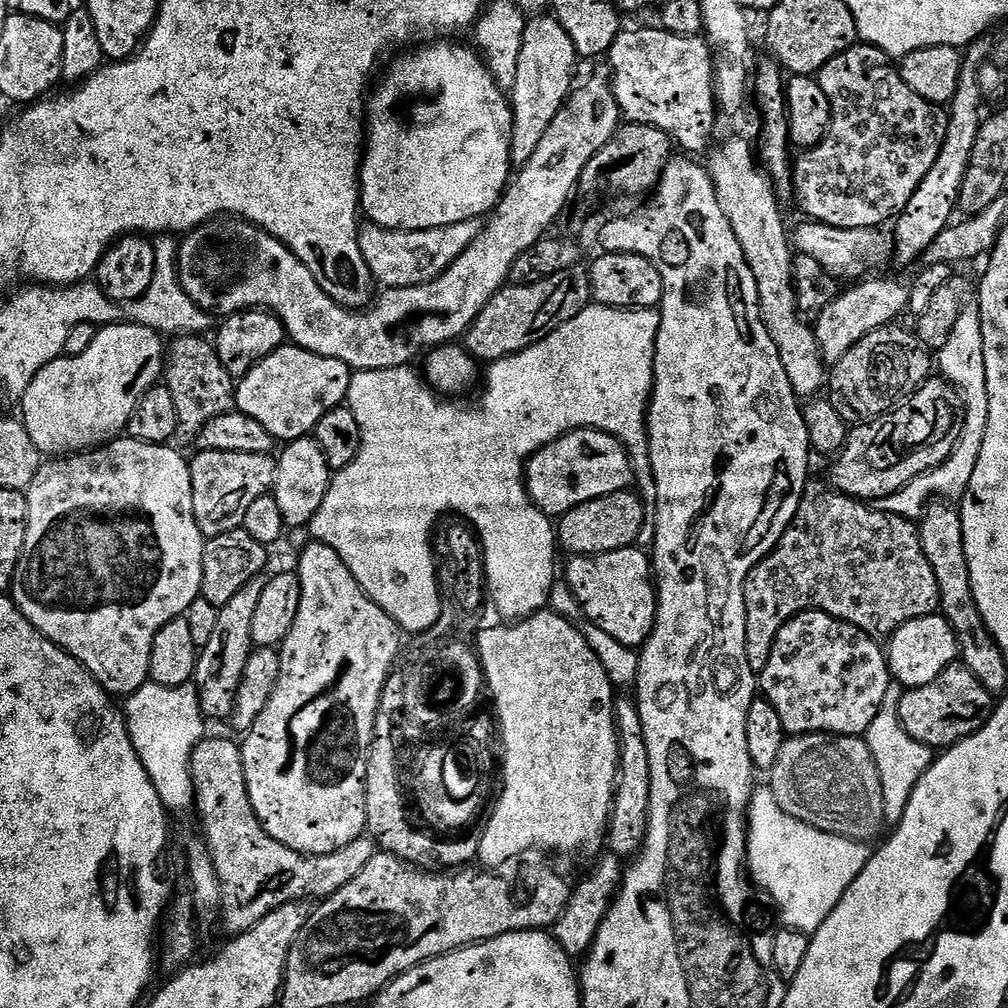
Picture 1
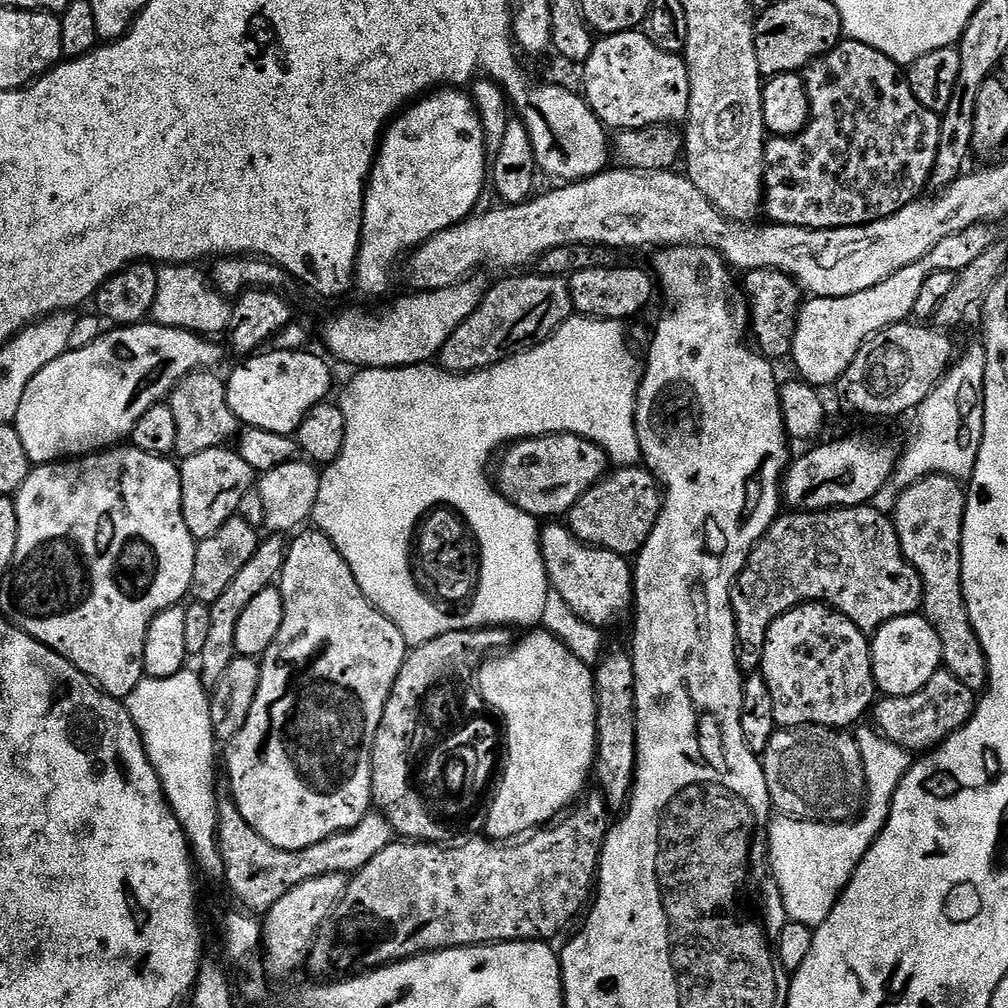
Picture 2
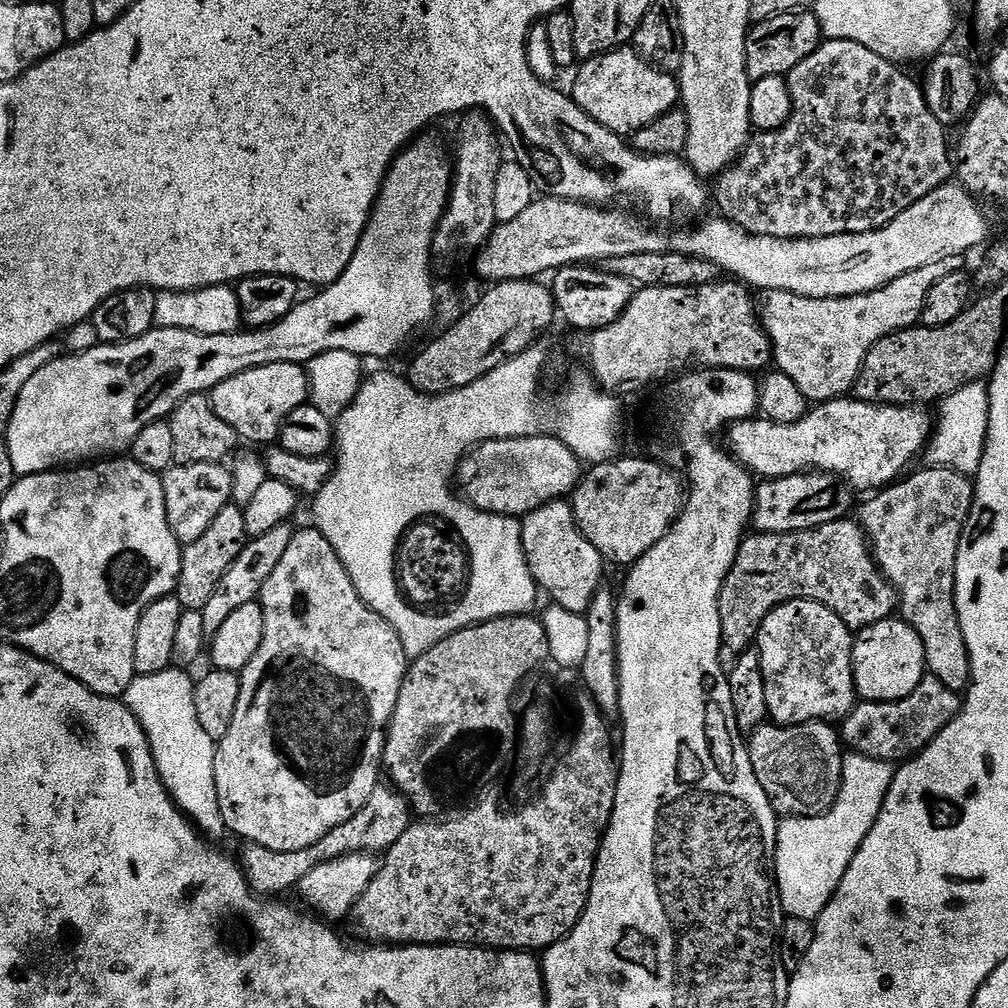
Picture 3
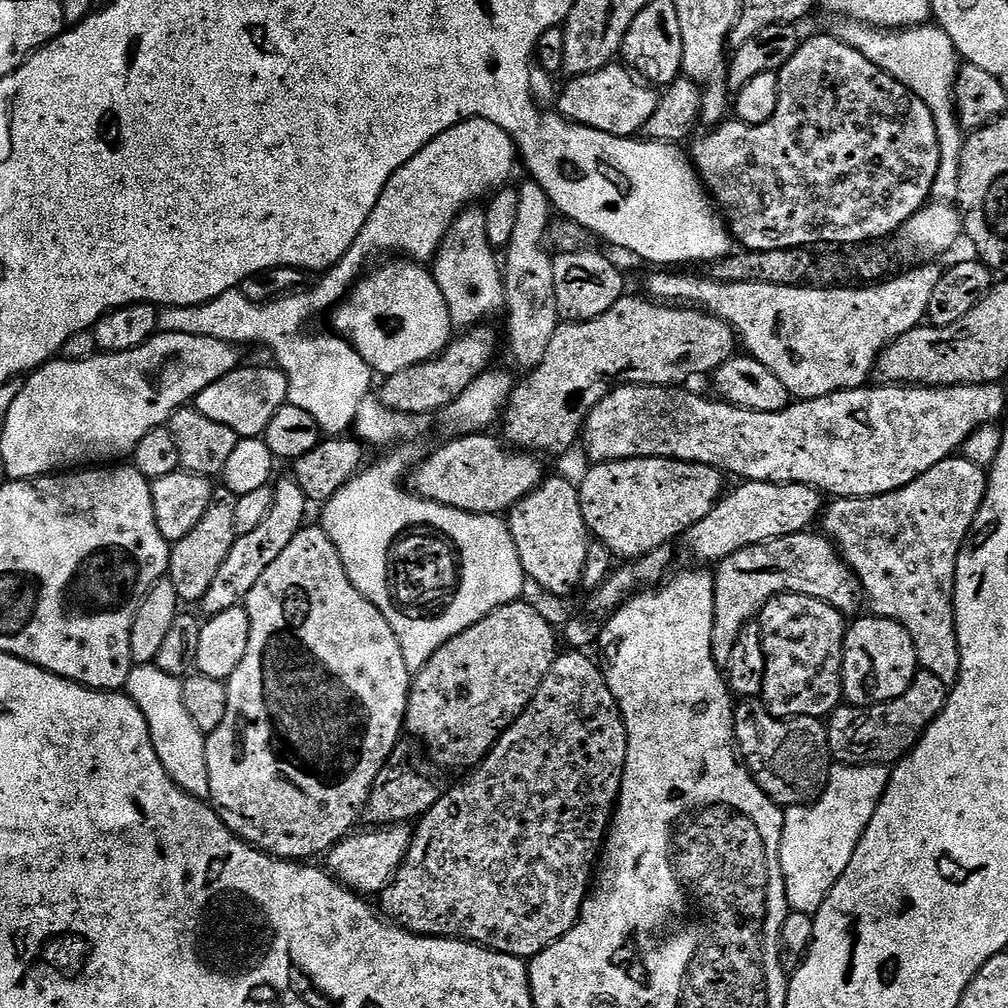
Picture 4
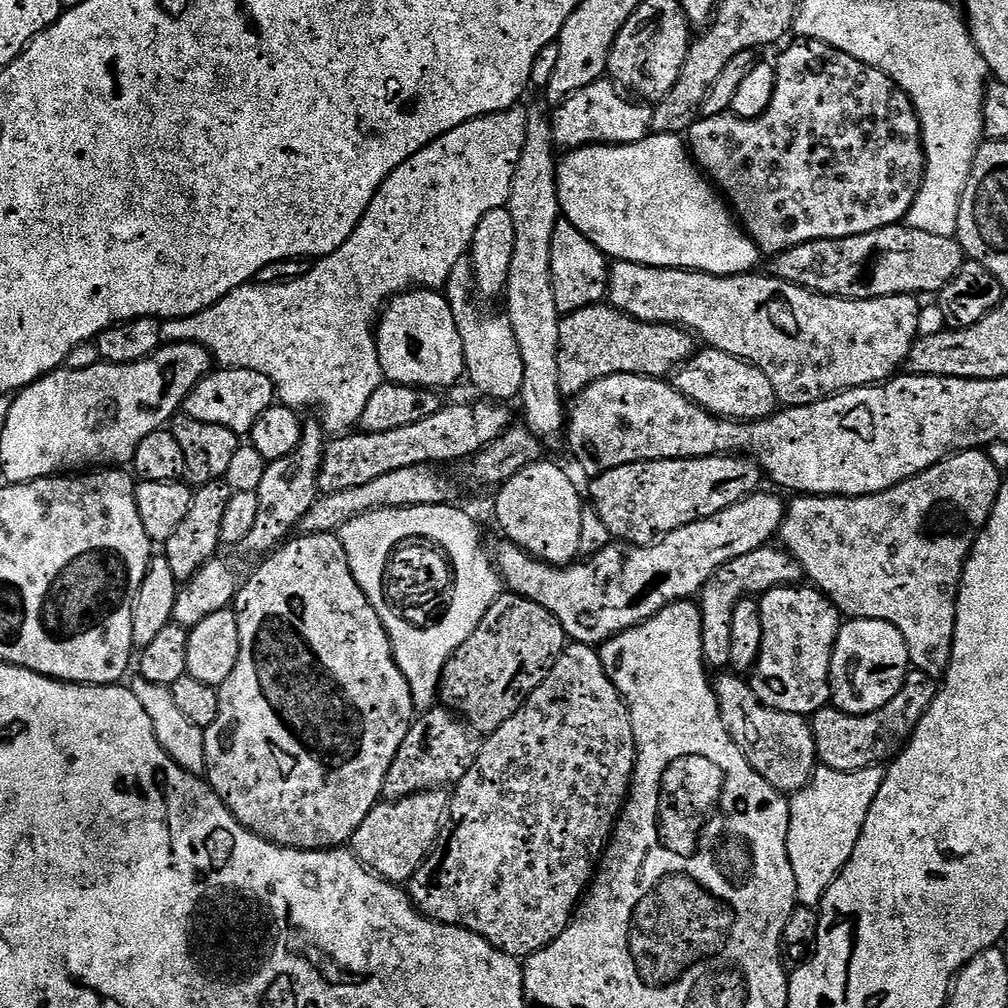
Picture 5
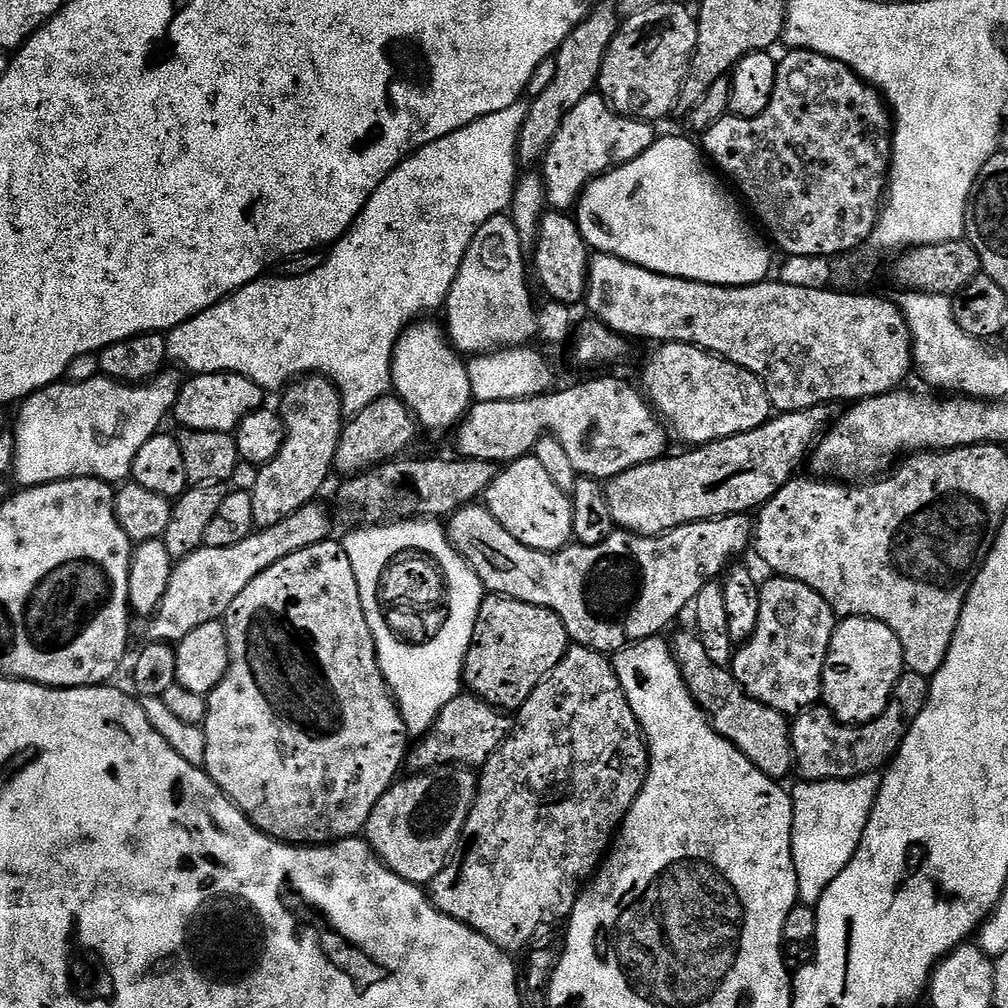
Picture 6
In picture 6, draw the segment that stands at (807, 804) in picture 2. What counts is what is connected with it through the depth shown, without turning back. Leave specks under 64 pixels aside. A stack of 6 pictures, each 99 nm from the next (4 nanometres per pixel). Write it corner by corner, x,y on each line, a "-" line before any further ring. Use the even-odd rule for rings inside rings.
695,631
680,632
671,637
670,643
672,655
690,694
696,699
697,706
710,717
717,734
730,741
754,767
762,770
762,774
771,780
783,781
783,776
794,768
789,717
750,698
728,668
714,666

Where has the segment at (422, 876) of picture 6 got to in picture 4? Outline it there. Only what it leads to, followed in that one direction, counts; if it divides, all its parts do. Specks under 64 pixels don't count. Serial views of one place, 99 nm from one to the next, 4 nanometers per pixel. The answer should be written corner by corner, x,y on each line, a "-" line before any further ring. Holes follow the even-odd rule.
390,824
386,828
373,827
364,831
368,832
357,831
338,841
327,853
326,859
329,864
327,867
340,884
365,898
372,898
388,889
395,880
396,871
408,856
414,832
411,827
402,824

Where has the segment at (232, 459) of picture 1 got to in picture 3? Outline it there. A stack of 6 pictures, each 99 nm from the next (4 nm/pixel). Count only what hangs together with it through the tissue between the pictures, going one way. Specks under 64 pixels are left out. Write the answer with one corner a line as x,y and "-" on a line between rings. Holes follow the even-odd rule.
173,463
163,473
164,493
166,494
166,512
170,522
170,530
180,539
181,545
198,542
202,534
206,534
206,526
218,518
218,510
222,510
232,499
232,474
223,463
218,464
178,464

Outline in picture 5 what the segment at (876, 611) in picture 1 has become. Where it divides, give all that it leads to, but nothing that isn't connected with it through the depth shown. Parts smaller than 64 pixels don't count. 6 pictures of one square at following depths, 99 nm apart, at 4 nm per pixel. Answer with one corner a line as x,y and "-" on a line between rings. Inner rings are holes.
765,546
750,554
742,554
742,558
734,558
723,564
704,583
698,593
698,603
702,614
702,654
705,665
709,669
724,670
730,662
730,622
734,618
734,608
738,602
749,598
759,598
771,588
780,586
796,586
805,579
799,562
786,550
780,550
776,560
772,557
771,547

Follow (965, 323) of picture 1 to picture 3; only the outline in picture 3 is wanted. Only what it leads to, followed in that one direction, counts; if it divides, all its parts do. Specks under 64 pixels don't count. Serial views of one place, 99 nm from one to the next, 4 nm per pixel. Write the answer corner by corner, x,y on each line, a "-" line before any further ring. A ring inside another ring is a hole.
977,382
962,386
954,394
939,401
940,420
935,421
931,440
928,441
922,460
925,465
934,468
952,468
962,475
975,477
980,469
982,454
986,450
988,441
988,427
990,426
990,398
988,384

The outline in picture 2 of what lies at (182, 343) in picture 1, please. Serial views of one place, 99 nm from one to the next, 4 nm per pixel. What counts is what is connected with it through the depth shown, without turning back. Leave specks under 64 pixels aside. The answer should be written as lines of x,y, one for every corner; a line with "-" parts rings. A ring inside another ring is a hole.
212,370
191,372
185,380
173,390
167,403
174,410
174,422
178,426
178,442
175,455
183,458
202,454
202,450
214,450
227,445
228,439
238,432
238,421
228,405
228,386
223,375

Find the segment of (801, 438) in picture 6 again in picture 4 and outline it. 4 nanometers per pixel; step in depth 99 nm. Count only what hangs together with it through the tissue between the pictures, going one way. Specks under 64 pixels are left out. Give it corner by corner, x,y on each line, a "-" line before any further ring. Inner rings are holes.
666,456
611,460
605,464
593,463
591,467
592,469
578,480
582,518
595,543
606,546
606,550
610,550
613,557
624,562
639,560
654,550
671,545
671,540
676,540
679,536
681,539
694,525
702,522
702,518
710,514
710,510
714,510
714,506
720,503
726,492
725,473
711,468
708,464
691,464

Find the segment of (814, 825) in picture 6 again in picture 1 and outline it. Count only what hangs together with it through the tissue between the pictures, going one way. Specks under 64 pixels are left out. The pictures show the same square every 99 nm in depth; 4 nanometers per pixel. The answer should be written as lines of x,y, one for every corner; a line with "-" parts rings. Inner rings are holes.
893,682
886,690
886,698
870,722
866,739
870,746
870,754
874,754
874,762
878,766
878,774
882,778
882,798
884,799
884,818
888,822
898,822
910,802
910,794
914,794
914,786
918,786
918,778
926,774
926,770
934,759
933,749
927,748
922,742
910,738
902,726
902,718
898,714
900,699
905,689
-
757,787
753,791
752,800
748,804
748,862
746,867
756,887
763,888
774,898
783,927
809,934
817,932
822,922
830,918
834,906
842,902
842,894
850,890
850,882
854,882
854,878
862,874
869,855
870,848
867,843
826,834
786,814
786,810
782,810
776,804
771,787

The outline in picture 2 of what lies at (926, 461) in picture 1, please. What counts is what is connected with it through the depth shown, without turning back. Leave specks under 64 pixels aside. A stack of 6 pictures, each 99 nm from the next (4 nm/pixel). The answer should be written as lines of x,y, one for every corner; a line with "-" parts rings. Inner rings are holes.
832,440
829,444
817,443
813,452
791,461
782,481
782,500
792,512
824,512
827,508
853,508
875,501
878,490
886,486
896,469
897,449
888,444
875,444
872,440

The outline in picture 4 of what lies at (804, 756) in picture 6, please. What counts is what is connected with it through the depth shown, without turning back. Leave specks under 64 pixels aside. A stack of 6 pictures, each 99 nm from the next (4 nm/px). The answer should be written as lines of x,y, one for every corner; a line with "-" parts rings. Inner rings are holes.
923,670
917,671
916,677
910,682
906,694
894,698
885,704
871,704
869,708
841,706
827,717
828,748
832,751
833,761
841,764
882,764
895,766
915,748
916,743
924,737
925,730
942,714
948,701
949,685
943,684
934,674

